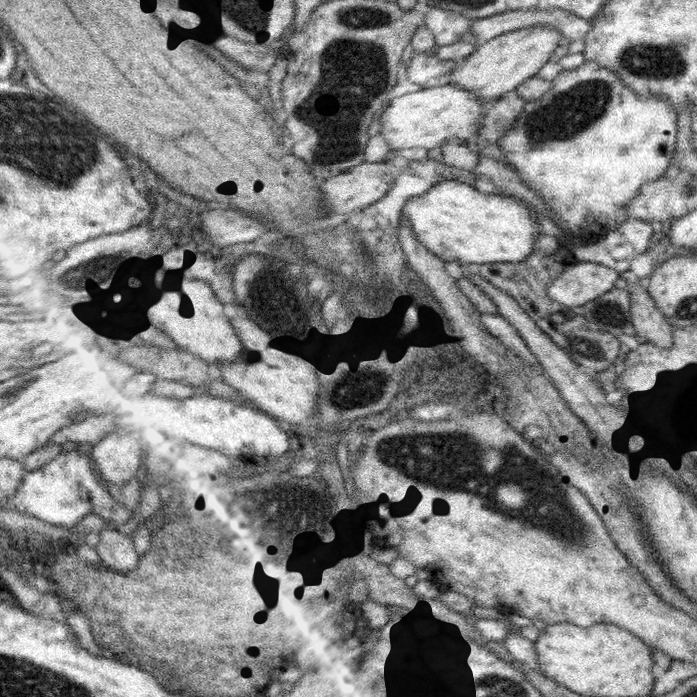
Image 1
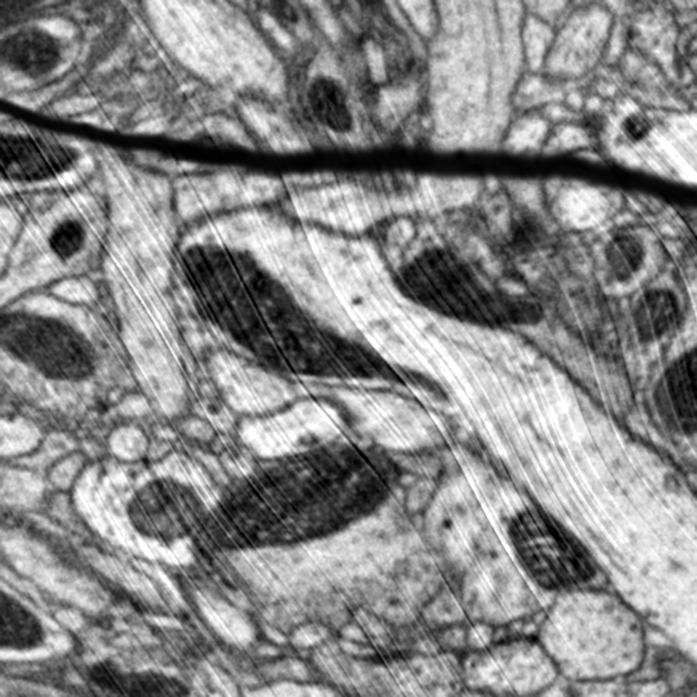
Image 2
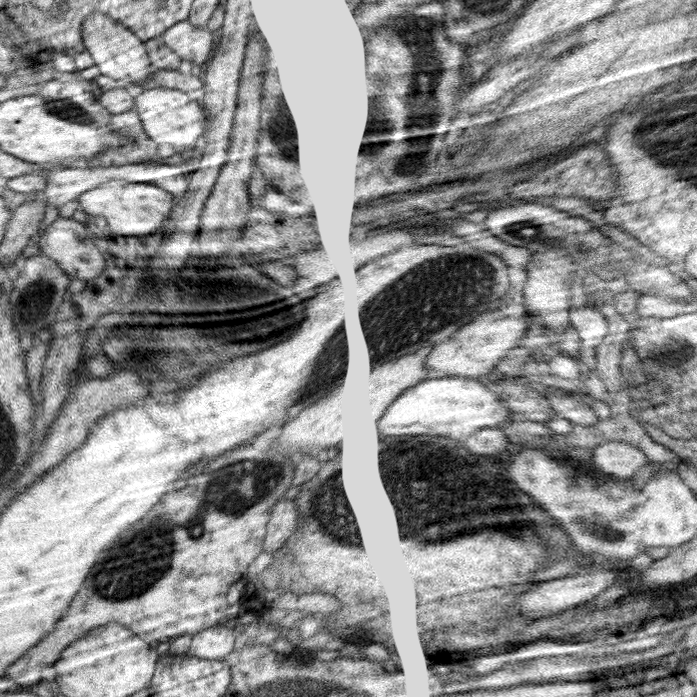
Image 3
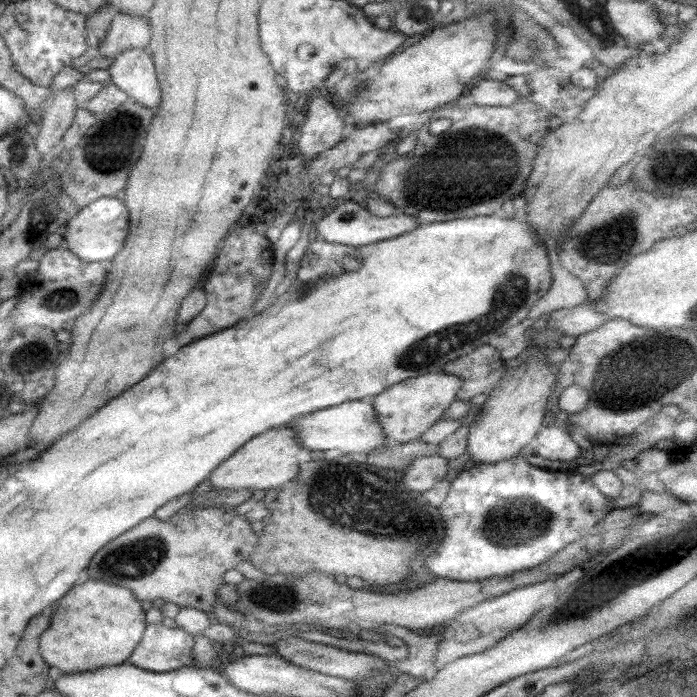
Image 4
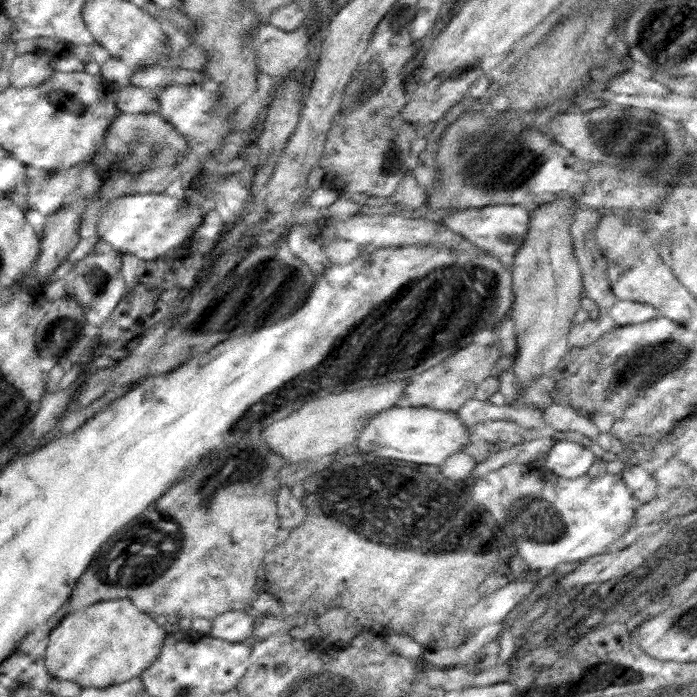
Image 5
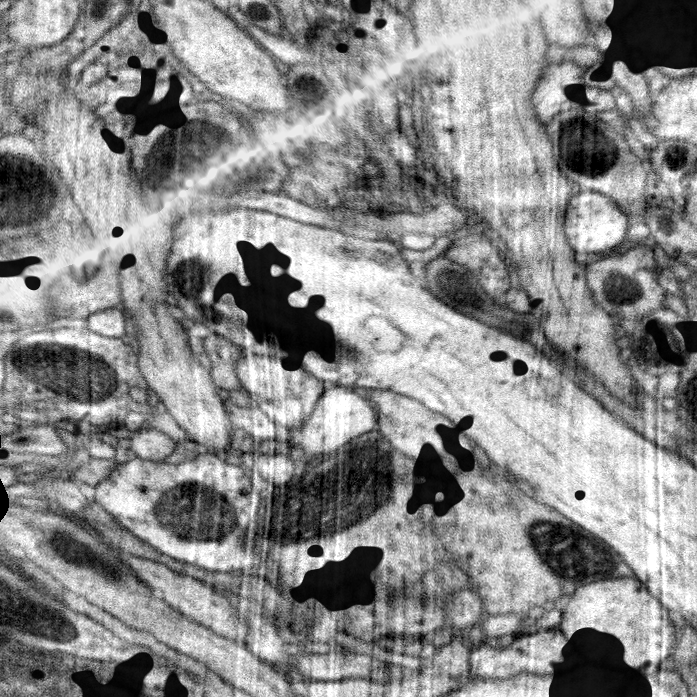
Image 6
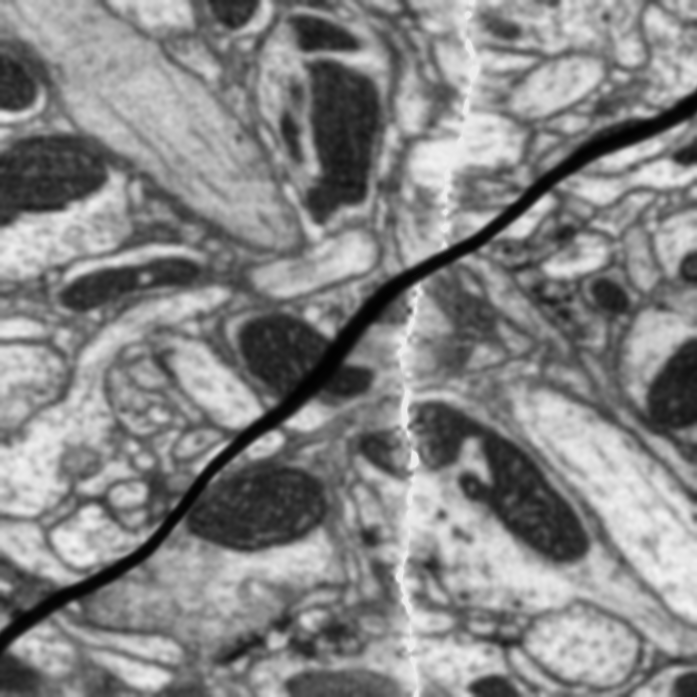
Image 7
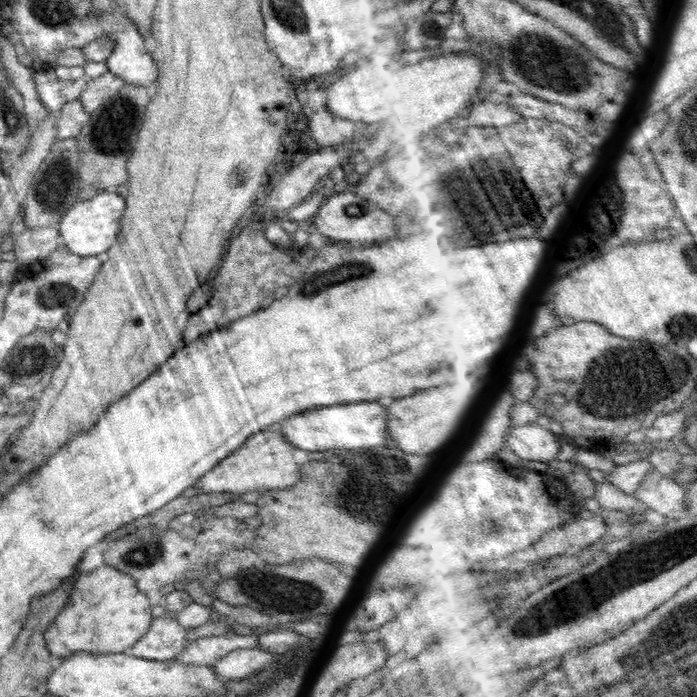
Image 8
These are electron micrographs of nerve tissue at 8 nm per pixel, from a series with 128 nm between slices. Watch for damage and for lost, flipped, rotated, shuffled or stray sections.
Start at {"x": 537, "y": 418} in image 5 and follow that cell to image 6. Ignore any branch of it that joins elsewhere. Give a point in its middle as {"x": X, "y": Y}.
{"x": 259, "y": 424}

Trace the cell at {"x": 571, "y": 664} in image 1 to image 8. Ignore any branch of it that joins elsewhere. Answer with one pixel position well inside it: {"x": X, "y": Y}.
{"x": 105, "y": 613}

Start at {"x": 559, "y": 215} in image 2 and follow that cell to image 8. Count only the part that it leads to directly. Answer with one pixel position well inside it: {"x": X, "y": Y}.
{"x": 90, "y": 227}

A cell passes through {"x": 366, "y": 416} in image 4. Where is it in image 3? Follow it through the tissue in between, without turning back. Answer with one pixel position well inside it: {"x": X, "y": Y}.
{"x": 450, "y": 406}

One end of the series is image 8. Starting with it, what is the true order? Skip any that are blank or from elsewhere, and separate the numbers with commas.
8, 4, 6, 2, 5, 3, 7, 1

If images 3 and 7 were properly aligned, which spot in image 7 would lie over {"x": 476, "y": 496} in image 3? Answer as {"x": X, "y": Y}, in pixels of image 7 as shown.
{"x": 216, "y": 515}

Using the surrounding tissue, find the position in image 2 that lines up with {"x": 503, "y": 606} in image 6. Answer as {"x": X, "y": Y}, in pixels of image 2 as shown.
{"x": 494, "y": 612}

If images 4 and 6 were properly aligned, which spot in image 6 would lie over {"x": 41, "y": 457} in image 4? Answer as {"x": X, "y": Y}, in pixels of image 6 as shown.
{"x": 659, "y": 456}

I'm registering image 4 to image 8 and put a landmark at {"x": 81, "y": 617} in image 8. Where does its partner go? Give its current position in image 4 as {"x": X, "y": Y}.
{"x": 75, "y": 624}

